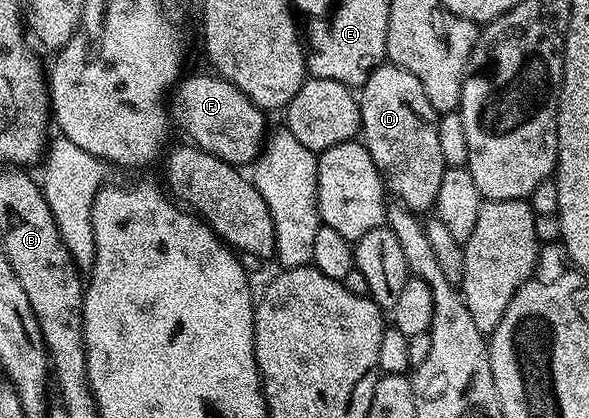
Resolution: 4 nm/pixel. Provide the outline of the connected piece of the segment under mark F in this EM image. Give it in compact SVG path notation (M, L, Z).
M218 74L180 79L169 96L169 112L183 127L186 138L196 148L202 148L234 166L250 165L259 159L269 127L263 121L261 109L237 86Z

